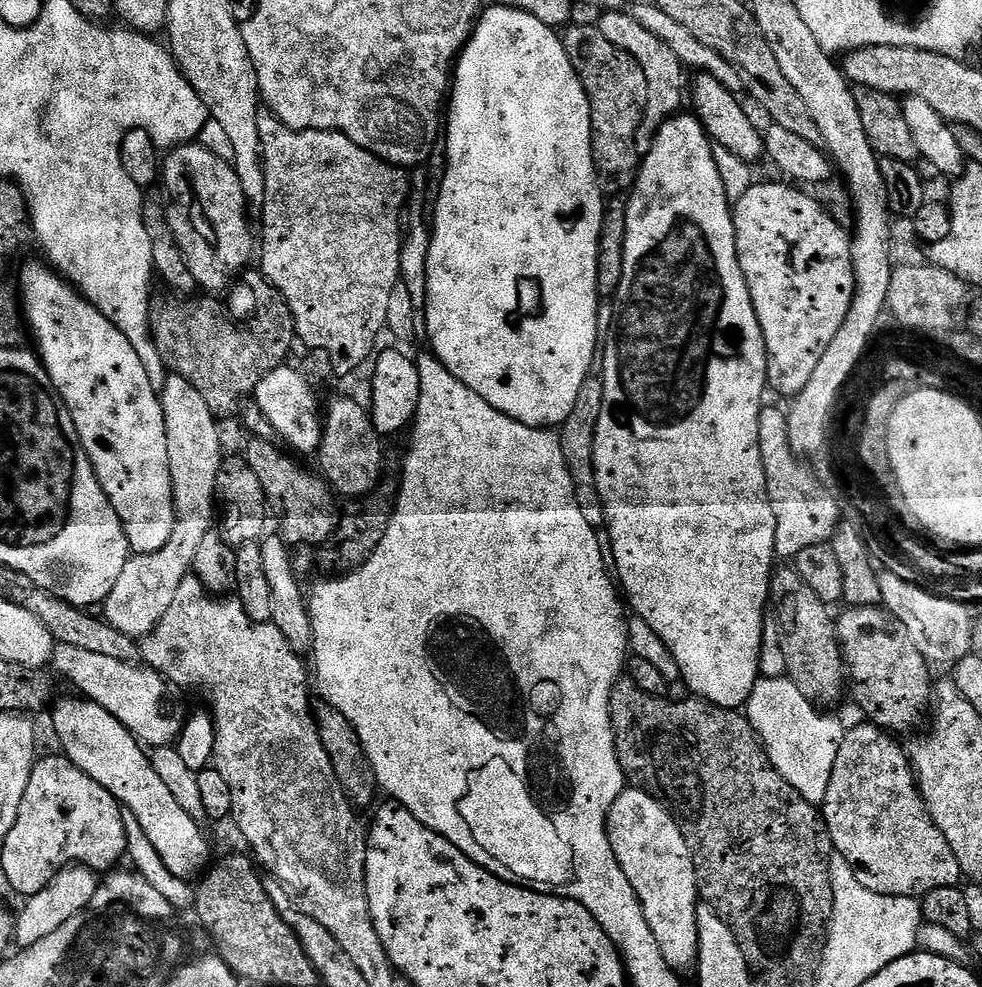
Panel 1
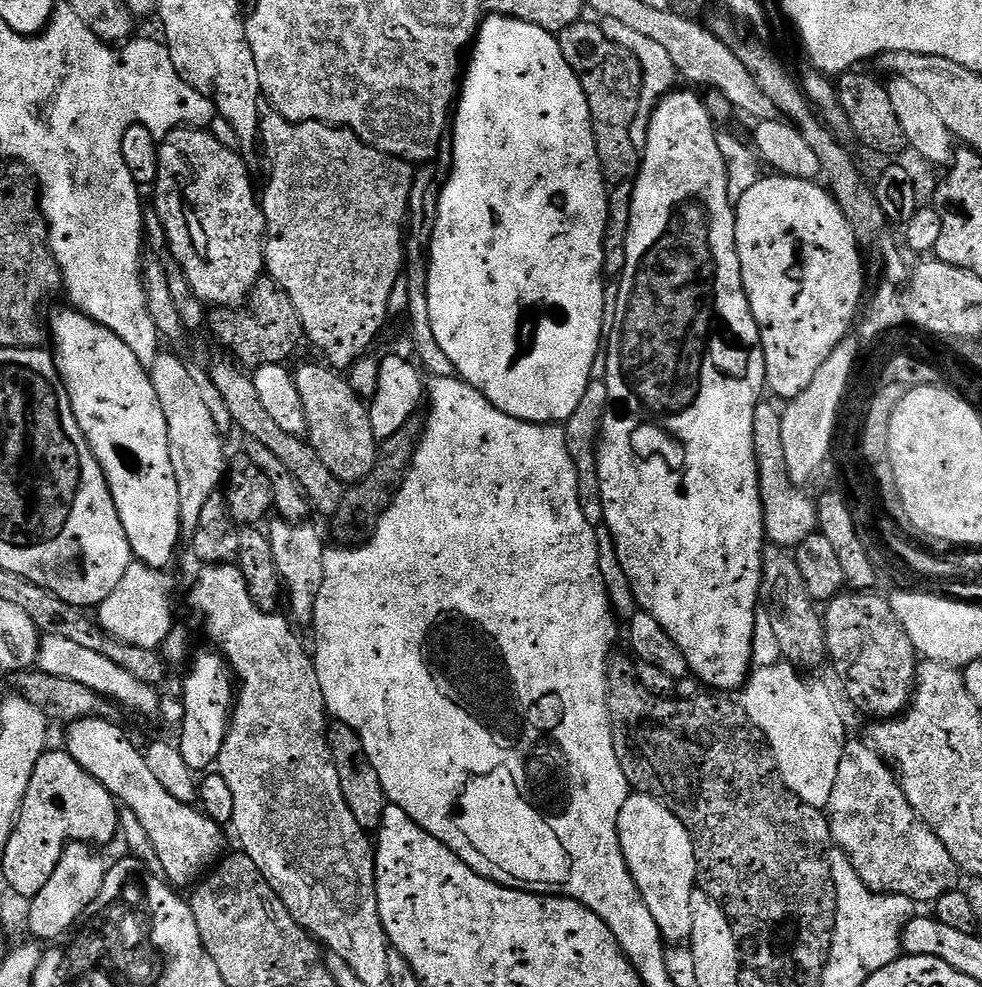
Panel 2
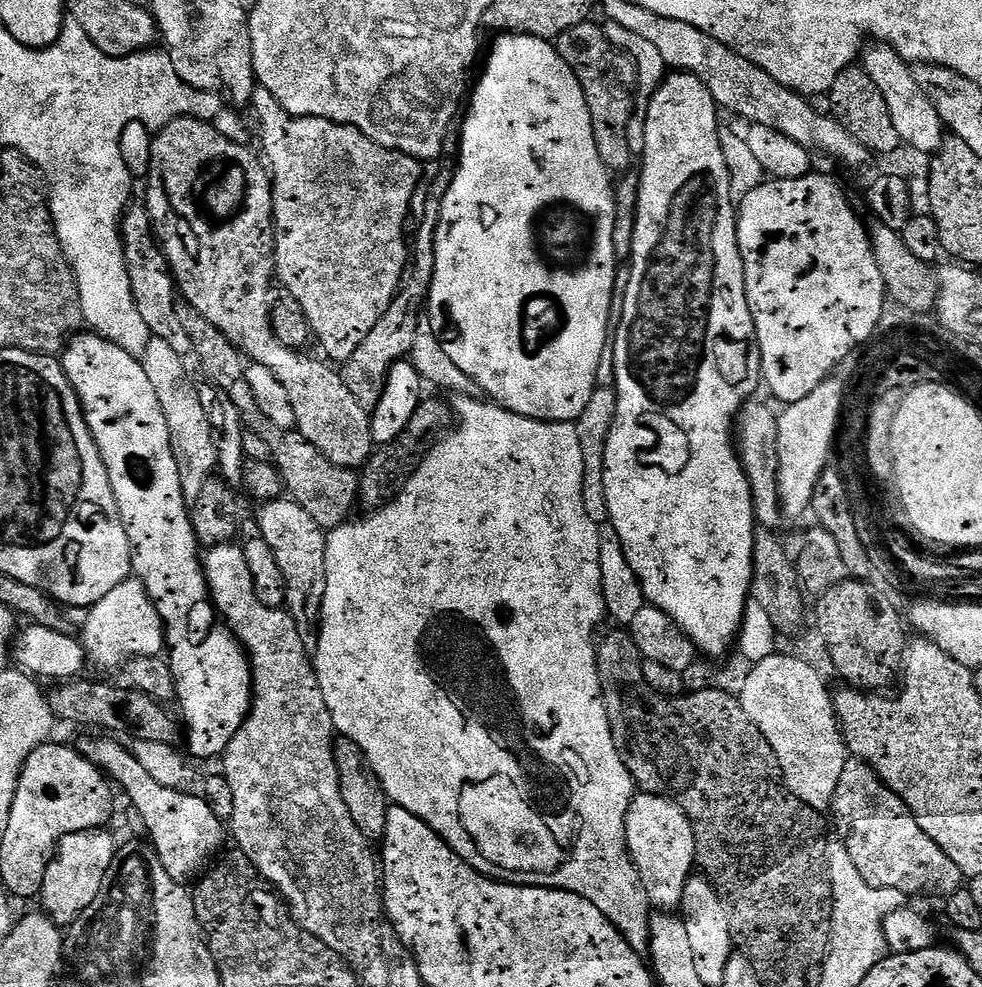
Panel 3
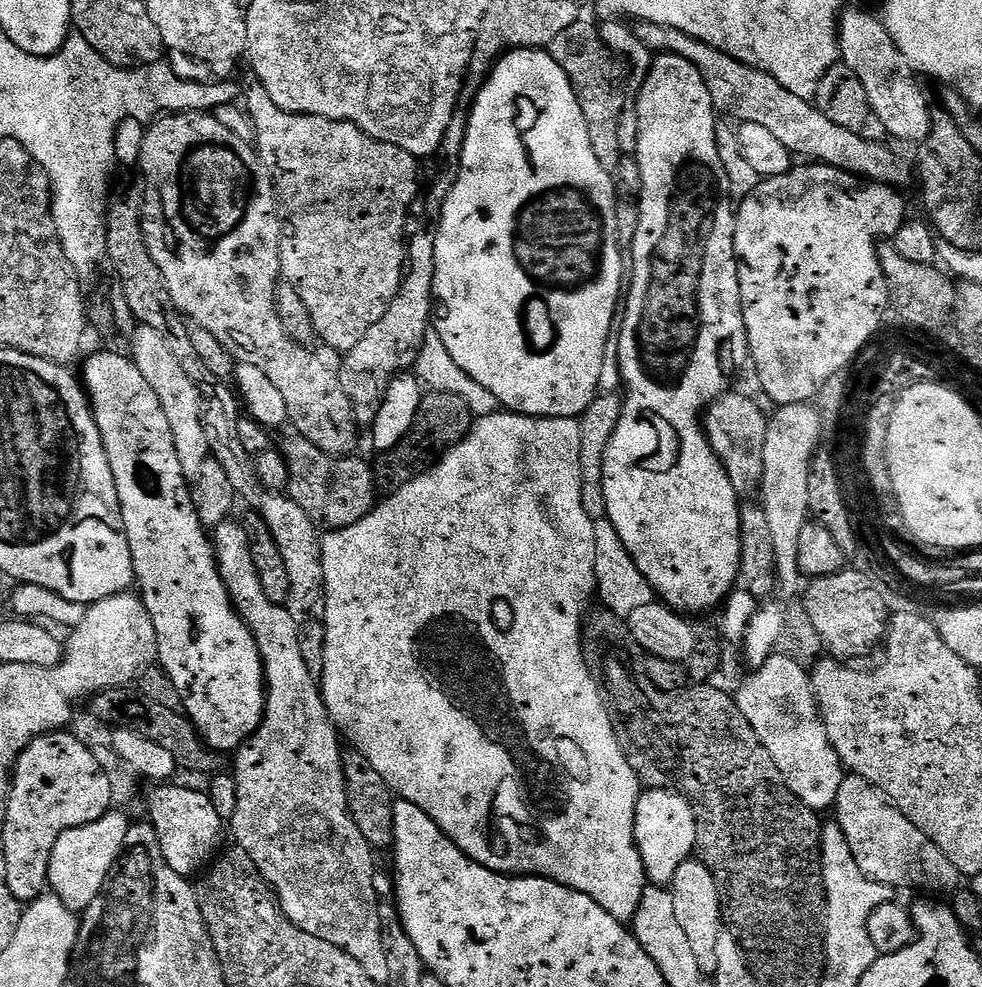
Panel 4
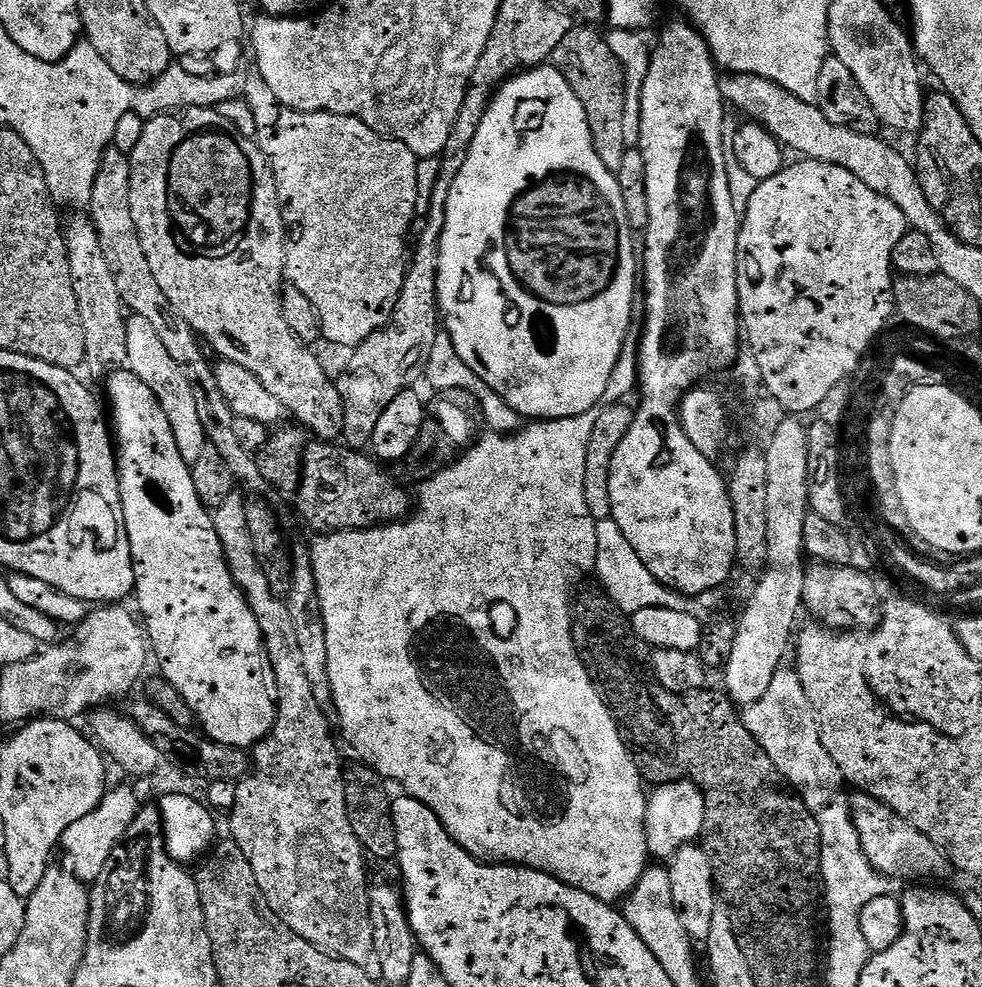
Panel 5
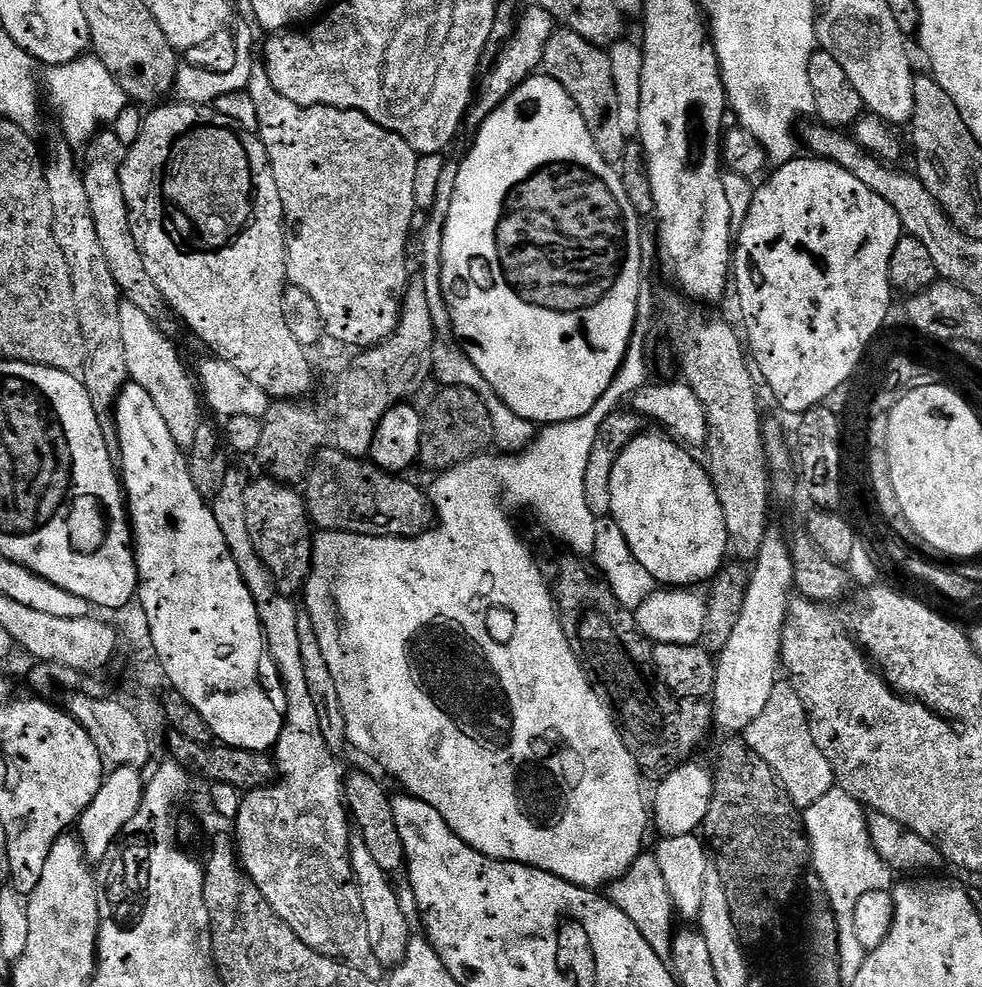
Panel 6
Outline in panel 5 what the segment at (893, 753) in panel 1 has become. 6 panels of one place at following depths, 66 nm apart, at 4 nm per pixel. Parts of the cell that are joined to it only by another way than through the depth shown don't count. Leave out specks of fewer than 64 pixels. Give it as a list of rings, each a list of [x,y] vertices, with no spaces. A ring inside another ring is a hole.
[[[863,790],[857,791],[855,795],[850,800],[854,830],[858,832],[858,842],[862,844],[862,850],[874,870],[896,882],[944,882],[940,880],[947,878],[950,865],[942,849],[934,846],[934,842],[930,842],[926,834],[906,822],[906,818],[894,814],[894,810],[890,810],[890,806],[886,806],[878,798]]]

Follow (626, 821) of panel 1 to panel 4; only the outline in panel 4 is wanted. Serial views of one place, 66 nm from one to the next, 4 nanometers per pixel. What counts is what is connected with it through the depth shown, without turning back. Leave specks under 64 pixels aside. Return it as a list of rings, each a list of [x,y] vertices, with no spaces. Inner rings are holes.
[[[667,788],[641,791],[634,818],[636,849],[644,863],[647,883],[652,886],[671,885],[678,866],[688,860],[696,850],[696,819],[692,804],[679,792]]]

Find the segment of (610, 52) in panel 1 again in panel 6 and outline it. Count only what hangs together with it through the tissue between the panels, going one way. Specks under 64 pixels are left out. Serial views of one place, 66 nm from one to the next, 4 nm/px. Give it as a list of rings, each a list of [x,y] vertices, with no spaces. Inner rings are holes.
[[[557,30],[553,32],[550,42],[546,42],[542,68],[546,75],[554,78],[554,82],[564,87],[566,94],[570,94],[578,106],[590,130],[590,138],[594,138],[594,146],[598,146],[598,154],[602,154],[608,164],[619,165],[629,140],[626,134],[622,134],[618,118],[618,90],[614,90],[614,70],[610,70],[607,51],[601,45],[586,42],[586,38],[578,34]]]

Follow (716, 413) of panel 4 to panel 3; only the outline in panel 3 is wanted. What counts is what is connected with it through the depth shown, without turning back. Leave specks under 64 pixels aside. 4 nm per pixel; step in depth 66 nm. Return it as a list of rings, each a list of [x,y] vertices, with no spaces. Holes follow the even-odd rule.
[[[760,398],[748,401],[738,417],[738,451],[744,472],[748,475],[752,491],[752,505],[756,511],[756,523],[761,529],[779,529],[782,521],[780,497],[776,494],[776,471],[778,470],[778,416],[771,403],[763,404]]]

